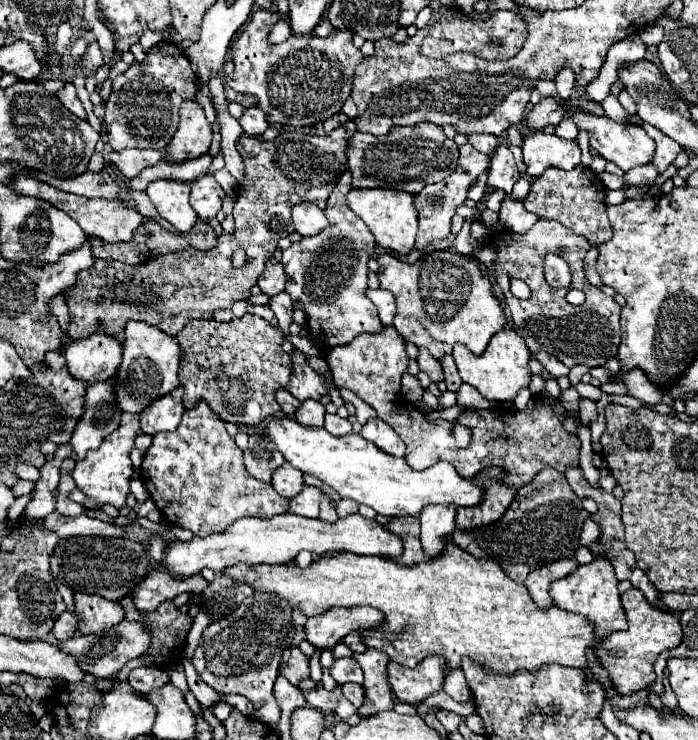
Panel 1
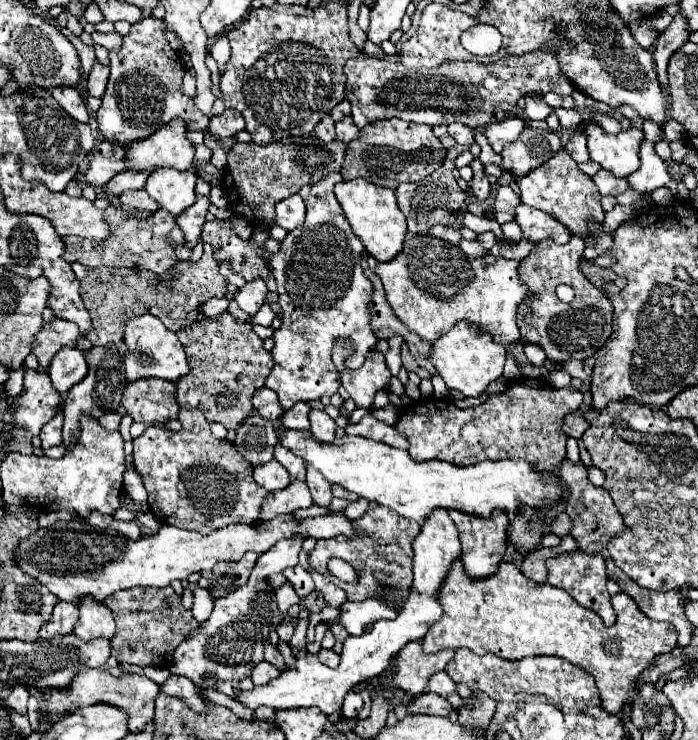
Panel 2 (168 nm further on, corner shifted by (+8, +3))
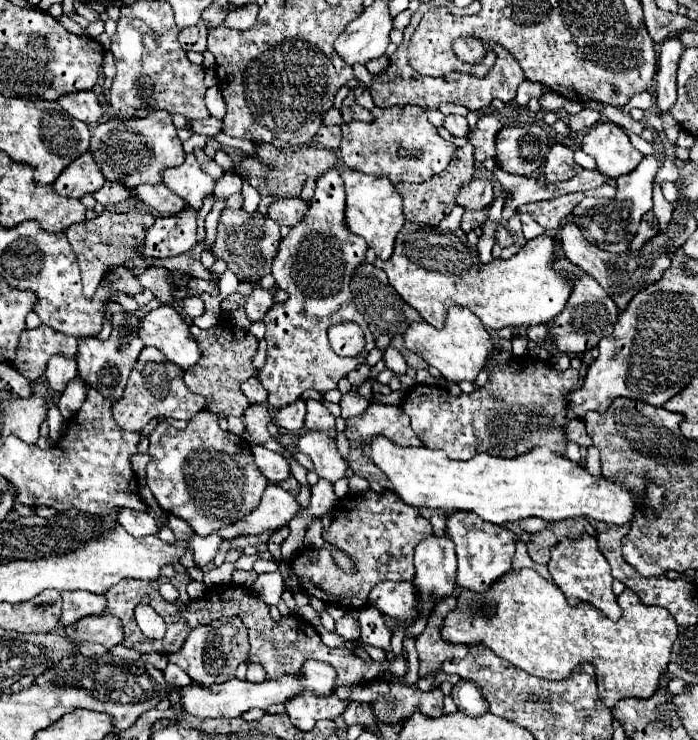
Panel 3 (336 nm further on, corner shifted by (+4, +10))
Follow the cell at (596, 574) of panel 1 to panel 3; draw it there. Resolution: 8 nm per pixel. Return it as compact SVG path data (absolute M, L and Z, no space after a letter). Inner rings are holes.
M583 533L575 541L559 541L559 545L551 547L551 561L547 563L549 573L555 581L555 585L565 593L567 601L571 605L577 603L589 603L597 607L603 615L607 615L611 621L617 621L621 617L621 607L615 601L615 595L611 591L611 567L603 553L597 547L597 539Z

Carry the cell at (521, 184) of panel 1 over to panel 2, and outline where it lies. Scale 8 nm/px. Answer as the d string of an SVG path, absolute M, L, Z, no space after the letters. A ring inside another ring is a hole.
M501 186L497 196L495 196L495 220L499 224L511 222L513 220L513 210L519 204L521 204L521 200L519 200L517 192L511 186Z

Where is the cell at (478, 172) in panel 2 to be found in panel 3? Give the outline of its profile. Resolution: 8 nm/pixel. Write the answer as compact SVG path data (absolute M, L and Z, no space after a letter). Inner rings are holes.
M475 177L457 193L457 205L465 211L481 211L487 209L493 201L493 185L485 177Z

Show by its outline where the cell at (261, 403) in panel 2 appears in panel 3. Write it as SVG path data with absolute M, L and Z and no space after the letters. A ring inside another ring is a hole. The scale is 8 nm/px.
M251 377L243 383L243 393L249 399L249 403L267 403L267 391L263 389L263 385L259 383L257 377Z

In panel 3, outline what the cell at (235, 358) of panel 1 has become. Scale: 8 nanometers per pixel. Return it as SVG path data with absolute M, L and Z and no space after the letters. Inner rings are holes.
M219 319L219 323L207 331L197 329L191 325L191 333L201 349L201 359L185 371L185 383L193 393L199 393L207 399L207 409L213 413L223 411L225 415L243 417L245 409L249 407L247 397L241 393L241 383L249 377L257 377L257 371L251 363L255 351L257 351L257 339L239 327L231 319Z

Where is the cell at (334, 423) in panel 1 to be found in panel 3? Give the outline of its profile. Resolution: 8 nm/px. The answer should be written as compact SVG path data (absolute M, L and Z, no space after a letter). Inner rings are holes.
M307 399L307 415L305 415L305 429L323 431L335 437L335 417L323 407L323 403Z

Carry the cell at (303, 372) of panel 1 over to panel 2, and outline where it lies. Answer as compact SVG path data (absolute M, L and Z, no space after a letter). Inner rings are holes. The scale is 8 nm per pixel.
M329 174L323 178L319 184L311 188L307 202L307 218L305 224L299 230L291 230L287 238L281 242L279 252L271 254L271 268L273 268L273 278L279 286L279 304L283 312L283 326L275 330L273 340L275 346L271 350L275 368L265 380L265 386L277 392L281 406L289 410L297 402L311 402L319 400L321 396L333 396L337 388L341 386L339 382L339 372L335 366L331 366L331 352L335 346L335 340L349 340L353 346L353 352L349 356L349 368L359 368L365 360L365 354L377 344L377 338L371 328L371 296L373 296L373 284L371 280L363 274L361 268L361 254L363 242L353 234L349 220L343 216L343 210L333 194L333 186L341 182L341 174Z

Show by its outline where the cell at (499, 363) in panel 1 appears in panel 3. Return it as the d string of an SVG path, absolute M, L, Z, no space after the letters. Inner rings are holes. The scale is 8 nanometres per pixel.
M451 307L447 311L447 321L443 329L435 329L427 321L413 321L409 329L403 333L405 347L417 353L429 367L435 367L443 379L451 383L475 381L479 371L483 369L489 353L495 349L491 335L485 331L479 317L467 307Z

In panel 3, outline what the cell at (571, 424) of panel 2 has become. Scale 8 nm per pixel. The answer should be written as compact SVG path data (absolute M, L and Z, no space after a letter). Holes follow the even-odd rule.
M579 419L569 421L569 425L565 427L565 435L569 441L575 441L581 447L591 447L591 437L585 431L585 423Z

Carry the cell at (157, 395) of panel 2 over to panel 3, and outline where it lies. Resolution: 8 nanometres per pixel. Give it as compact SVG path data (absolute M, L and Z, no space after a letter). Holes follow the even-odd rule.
M155 347L143 349L135 369L131 371L131 377L127 379L123 399L119 399L113 405L115 421L125 431L141 431L153 417L189 421L197 411L203 409L205 409L203 397L199 397L199 393L189 393L187 385L183 383L183 369L167 361Z

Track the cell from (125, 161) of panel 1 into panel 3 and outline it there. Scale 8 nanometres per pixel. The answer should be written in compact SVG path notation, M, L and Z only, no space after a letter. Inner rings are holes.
M83 153L79 159L75 159L53 183L55 193L63 197L81 199L85 193L95 193L105 183L101 171L97 169L91 153Z

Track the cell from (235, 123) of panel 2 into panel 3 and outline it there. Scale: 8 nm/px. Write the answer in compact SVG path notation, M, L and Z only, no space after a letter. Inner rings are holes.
M215 117L195 119L195 121L189 121L189 127L191 127L191 131L193 131L193 133L213 137L215 133L219 133L219 131L221 131L221 121L219 121L219 119L215 119Z

